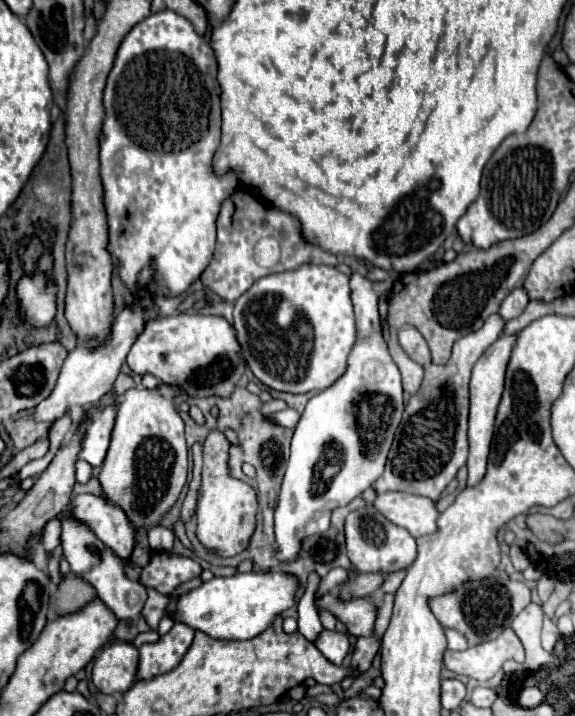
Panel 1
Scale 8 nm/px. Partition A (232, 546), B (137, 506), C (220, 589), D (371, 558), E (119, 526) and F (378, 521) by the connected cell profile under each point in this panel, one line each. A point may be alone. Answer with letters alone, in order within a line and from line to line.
A
B
C
D F
E

